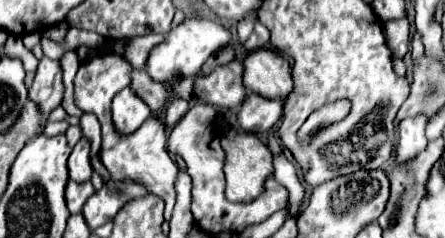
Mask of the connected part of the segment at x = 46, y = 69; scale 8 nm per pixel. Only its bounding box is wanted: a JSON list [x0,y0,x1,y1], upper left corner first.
[30,56,64,120]

